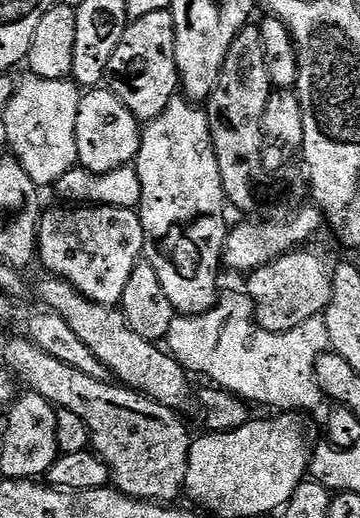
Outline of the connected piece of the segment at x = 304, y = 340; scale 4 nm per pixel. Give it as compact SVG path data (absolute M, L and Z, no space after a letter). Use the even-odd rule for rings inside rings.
M248 294L229 295L201 315L178 314L171 321L171 329L167 329L163 343L175 362L186 372L198 371L214 379L217 382L214 384L220 388L233 392L250 404L263 403L267 407L277 407L278 412L308 413L323 402L317 380L317 362L321 355L330 350L330 346L327 325L321 315L311 317L311 321L303 321L303 325L290 331L268 331L257 322L253 301Z

